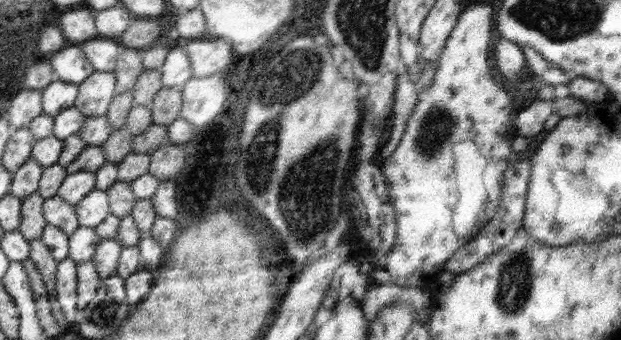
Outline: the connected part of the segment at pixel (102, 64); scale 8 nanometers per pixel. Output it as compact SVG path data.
M99 36L96 39L87 40L82 46L82 51L94 66L94 70L107 73L115 70L121 49L116 39L101 39Z

